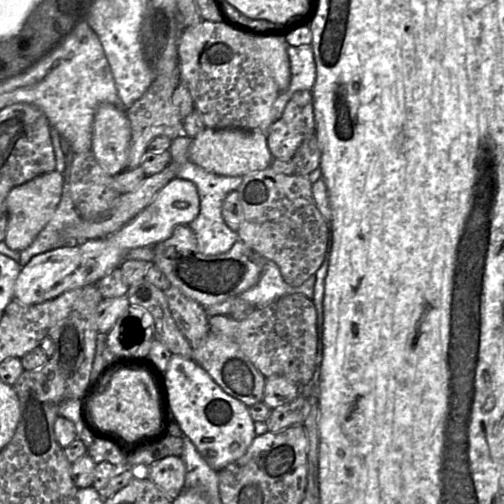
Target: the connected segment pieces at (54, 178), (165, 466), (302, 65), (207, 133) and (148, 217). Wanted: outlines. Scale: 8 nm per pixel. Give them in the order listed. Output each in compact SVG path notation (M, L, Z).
M53 170L13 187L6 197L8 224L5 244L11 250L21 252L34 241L39 232L53 216L61 199L63 174Z
M180 456L165 457L147 468L147 478L173 501L185 488L185 475L185 464Z
M311 45L287 46L287 54L290 63L290 84L285 91L281 91L273 104L273 120L279 119L284 108L293 94L299 90L312 90L316 78L316 68Z
M205 127L189 146L190 161L208 172L221 176L245 176L269 167L274 157L271 155L266 134L259 130L212 129Z
M174 178L155 195L143 211L114 234L34 256L21 268L14 285L14 299L26 305L36 305L54 299L68 290L95 285L120 266L127 250L154 246L168 239L177 225L189 225L197 217L199 210L200 201L195 184L189 180Z

